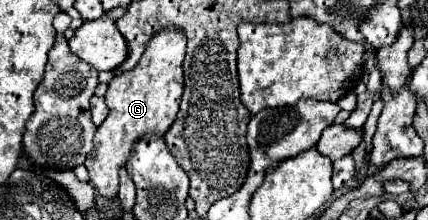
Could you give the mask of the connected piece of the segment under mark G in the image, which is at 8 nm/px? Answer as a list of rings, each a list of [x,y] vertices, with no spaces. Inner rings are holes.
[[[176,29],[160,31],[150,39],[140,63],[134,69],[120,73],[110,81],[108,91],[104,95],[106,105],[110,107],[110,115],[98,127],[94,135],[94,149],[84,163],[90,173],[92,187],[102,197],[108,199],[118,197],[120,189],[118,175],[120,169],[126,165],[128,155],[132,153],[136,141],[148,135],[164,137],[170,125],[174,123],[180,97],[184,91],[184,75],[182,75],[184,53],[186,53],[186,37],[180,31]]]

